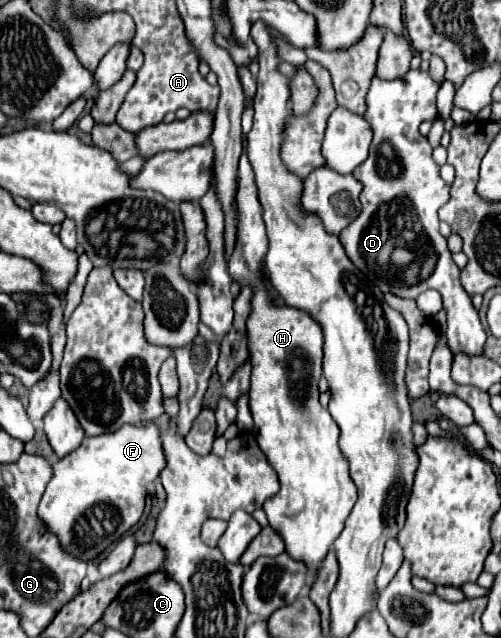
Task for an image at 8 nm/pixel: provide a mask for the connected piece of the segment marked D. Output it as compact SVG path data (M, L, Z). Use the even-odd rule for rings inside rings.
M409 69L395 81L373 79L367 93L365 119L373 129L369 159L353 171L363 183L361 211L357 219L343 229L341 243L347 257L365 277L383 293L415 299L425 289L437 289L443 295L447 311L447 339L453 353L463 351L481 355L485 331L479 311L471 305L471 297L459 283L459 269L447 249L447 239L439 233L437 211L449 199L449 185L439 177L439 165L431 159L431 145L419 133L423 121L437 117L435 95L439 85L429 73Z

